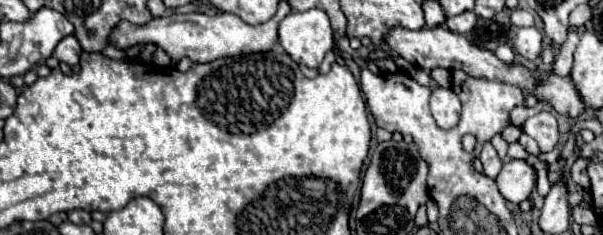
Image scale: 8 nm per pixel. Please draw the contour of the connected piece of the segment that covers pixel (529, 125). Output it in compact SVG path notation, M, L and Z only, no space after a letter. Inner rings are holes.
M543 110L523 122L523 132L537 140L541 152L551 152L557 146L559 132L557 132L557 120L549 110Z

